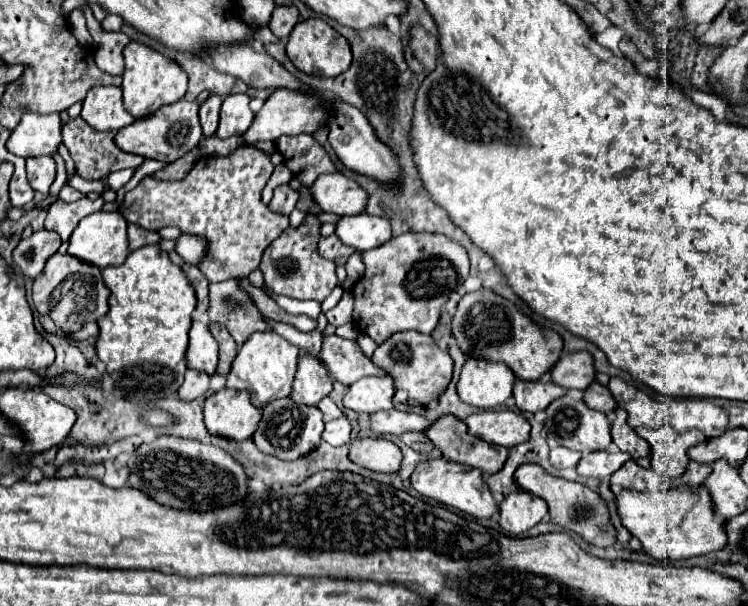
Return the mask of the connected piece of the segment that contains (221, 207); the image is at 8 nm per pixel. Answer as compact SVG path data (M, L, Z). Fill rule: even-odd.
M244 145L226 157L202 157L194 165L194 169L180 181L160 181L150 175L144 177L132 191L126 193L126 197L118 205L118 211L124 215L128 223L136 223L144 229L156 231L156 229L174 225L174 227L180 227L184 233L208 239L210 243L208 255L198 267L210 281L248 277L254 269L258 269L264 249L288 227L288 217L272 213L260 199L262 189L268 183L272 171L274 171L274 165L270 163L268 155L264 155L262 151L250 145Z

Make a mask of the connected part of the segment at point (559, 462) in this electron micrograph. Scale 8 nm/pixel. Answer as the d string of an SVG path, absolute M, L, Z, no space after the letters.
M554 447L550 449L550 463L554 467L576 467L580 461L580 453L566 449L566 447Z

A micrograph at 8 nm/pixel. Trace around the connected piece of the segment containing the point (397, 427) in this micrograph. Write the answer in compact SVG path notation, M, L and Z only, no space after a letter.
M380 411L372 415L372 431L376 435L402 435L406 431L426 431L432 423L416 413L404 411Z

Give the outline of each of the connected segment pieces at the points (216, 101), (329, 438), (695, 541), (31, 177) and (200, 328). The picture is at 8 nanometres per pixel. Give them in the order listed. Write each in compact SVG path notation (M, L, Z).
M210 95L204 103L200 103L200 123L204 129L204 137L212 137L218 129L218 111L222 105L220 95Z
M342 415L342 417L326 423L326 429L322 433L322 439L326 443L334 445L334 447L340 447L340 445L346 445L350 441L350 431L352 431L352 427L350 427L348 419Z
M704 485L698 487L674 487L670 491L628 491L624 489L618 499L618 513L624 523L624 527L640 539L644 551L658 559L686 559L686 557L696 557L696 555L706 555L712 551L718 551L726 545L726 529L724 521L720 521L714 513L712 497Z
M48 155L30 157L30 159L26 159L26 173L28 173L28 181L30 181L32 189L46 197L50 185L56 179L56 163Z
M192 321L190 343L186 351L186 365L188 369L204 371L208 375L214 375L218 367L218 343L210 335L208 325L200 321Z

